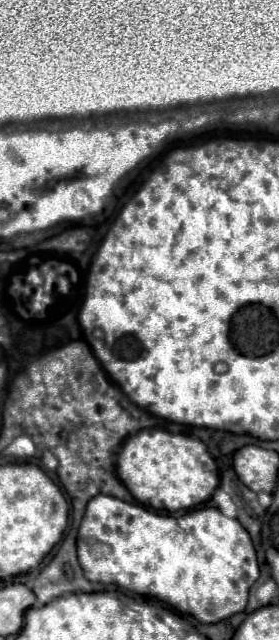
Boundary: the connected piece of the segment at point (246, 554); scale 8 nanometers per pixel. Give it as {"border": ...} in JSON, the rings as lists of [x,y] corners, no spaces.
{"border":[[[97,494],[87,504],[77,536],[77,556],[87,580],[117,584],[131,592],[159,598],[179,612],[195,616],[201,624],[215,624],[243,612],[249,588],[259,578],[259,564],[251,536],[237,518],[227,518],[217,508],[199,508],[181,518],[173,518],[105,494]]]}

